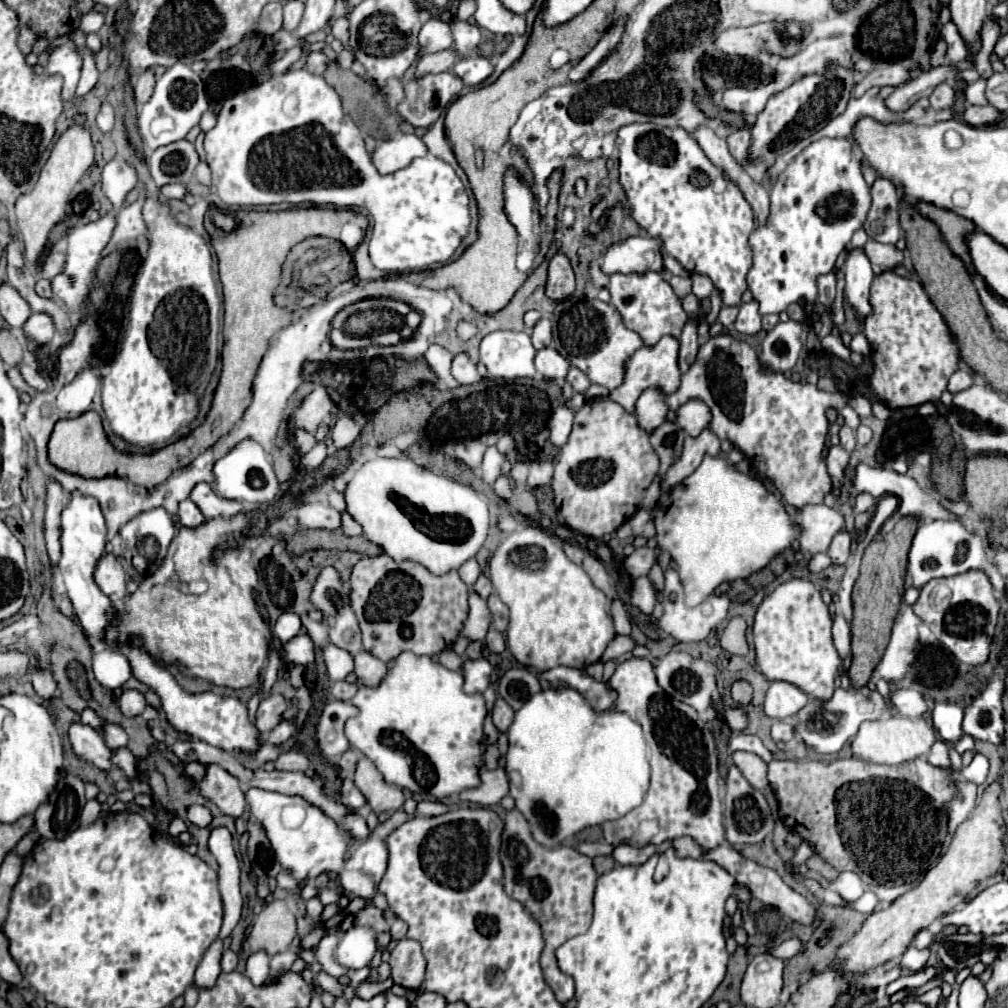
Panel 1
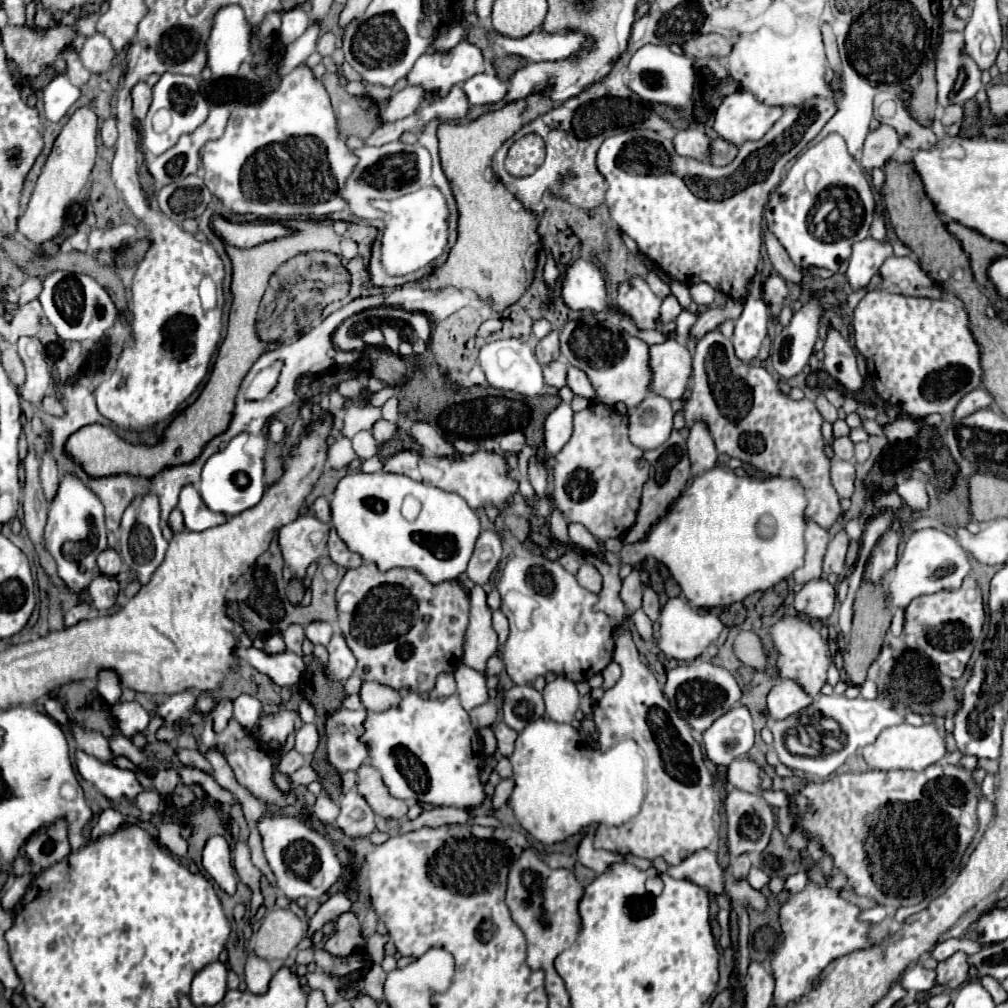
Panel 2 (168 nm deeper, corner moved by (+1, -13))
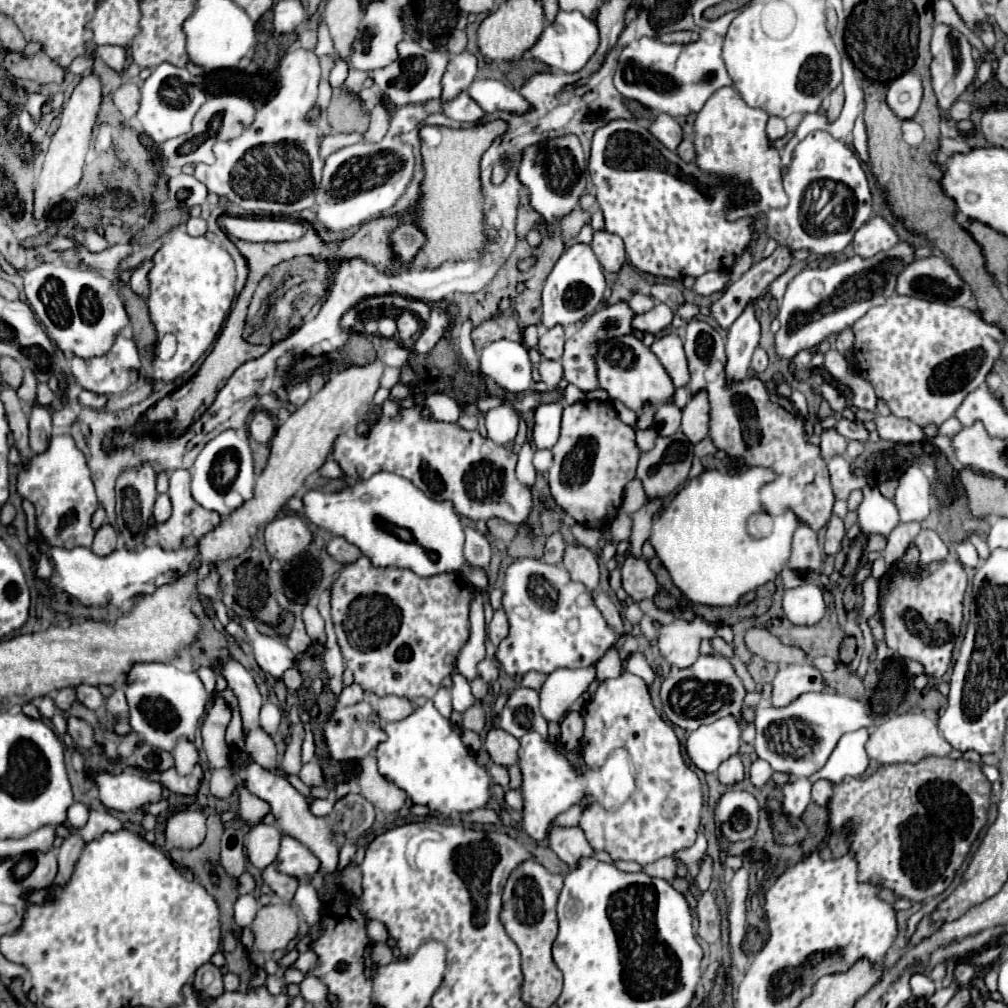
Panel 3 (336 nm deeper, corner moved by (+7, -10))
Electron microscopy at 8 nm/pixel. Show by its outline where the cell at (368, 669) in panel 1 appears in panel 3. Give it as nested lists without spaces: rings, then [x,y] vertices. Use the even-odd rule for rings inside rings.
[[[367,691],[367,693],[365,693],[365,699],[369,701],[369,705],[373,707],[373,711],[377,713],[377,717],[379,717],[381,721],[405,719],[405,717],[413,711],[411,701],[405,699],[405,697],[397,697],[397,695],[379,697],[379,695]]]

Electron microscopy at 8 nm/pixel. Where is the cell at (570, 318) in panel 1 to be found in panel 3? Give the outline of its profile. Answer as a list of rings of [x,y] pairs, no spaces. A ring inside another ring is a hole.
[[[623,335],[619,339],[609,339],[599,345],[595,353],[595,365],[597,365],[597,379],[599,387],[609,393],[611,399],[619,399],[625,407],[637,411],[643,407],[643,403],[667,403],[675,391],[669,375],[663,371],[663,365],[655,355],[651,353],[649,347],[645,347],[635,335]],[[631,349],[631,361],[623,361],[623,351]]]

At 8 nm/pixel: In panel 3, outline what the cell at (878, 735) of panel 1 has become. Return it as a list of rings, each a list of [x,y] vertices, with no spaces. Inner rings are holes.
[[[903,713],[897,715],[889,721],[885,721],[883,725],[875,727],[865,743],[865,751],[869,755],[869,759],[879,761],[881,765],[885,763],[917,763],[929,755],[949,755],[951,745],[943,739],[943,735],[937,729],[937,723],[929,717],[925,717],[923,713]]]

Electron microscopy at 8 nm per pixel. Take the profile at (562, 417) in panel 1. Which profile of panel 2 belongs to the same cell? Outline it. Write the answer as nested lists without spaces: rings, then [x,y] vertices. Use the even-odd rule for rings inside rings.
[[[561,402],[544,422],[546,452],[557,454],[567,444],[567,440],[571,438],[571,428],[573,428],[573,410],[569,404]]]

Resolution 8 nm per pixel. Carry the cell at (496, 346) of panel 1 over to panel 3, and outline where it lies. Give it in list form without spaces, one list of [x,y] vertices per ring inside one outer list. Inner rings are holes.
[[[501,339],[481,349],[481,373],[511,393],[529,391],[531,359],[523,343]]]

